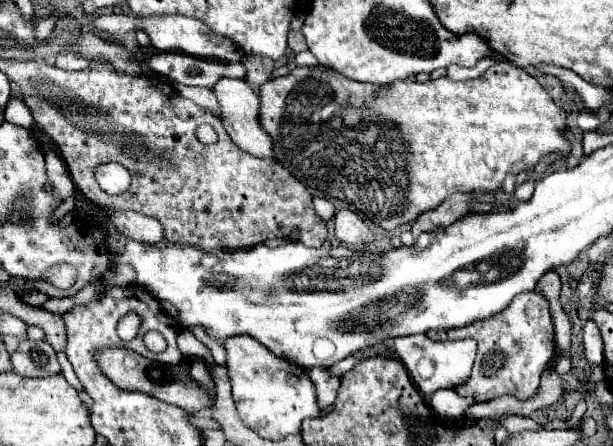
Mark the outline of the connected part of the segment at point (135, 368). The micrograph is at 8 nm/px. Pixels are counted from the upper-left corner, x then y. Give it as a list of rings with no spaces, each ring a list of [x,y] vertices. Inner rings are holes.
[[[111,347],[111,349],[101,349],[95,353],[95,363],[101,369],[101,373],[115,383],[117,387],[125,389],[125,391],[141,391],[147,395],[153,395],[155,399],[161,399],[165,403],[177,405],[189,413],[197,413],[201,409],[205,409],[209,405],[207,393],[203,389],[199,389],[187,375],[187,371],[183,367],[177,365],[163,365],[155,359],[147,359],[131,349],[125,347]]]

